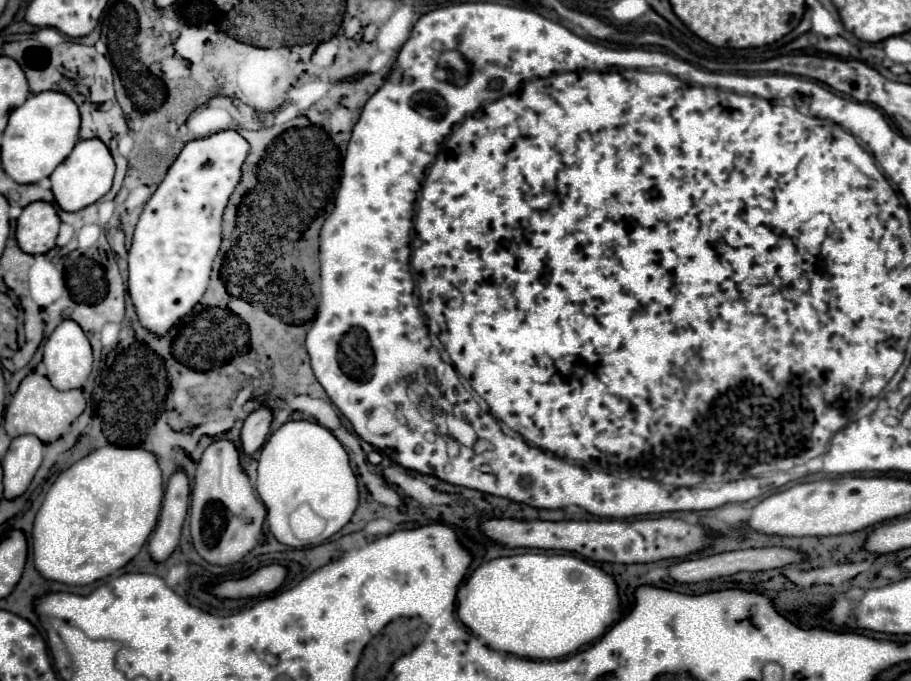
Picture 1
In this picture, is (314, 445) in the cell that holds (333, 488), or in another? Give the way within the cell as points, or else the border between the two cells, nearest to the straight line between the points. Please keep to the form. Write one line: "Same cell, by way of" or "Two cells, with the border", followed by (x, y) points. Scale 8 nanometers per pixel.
Same cell, by way of (330, 467)

